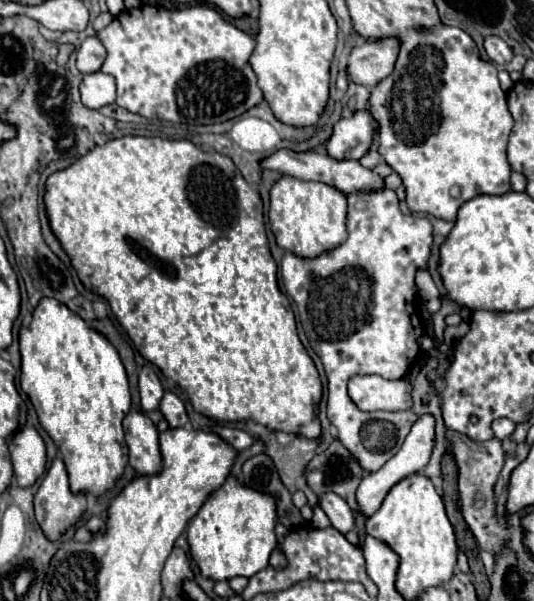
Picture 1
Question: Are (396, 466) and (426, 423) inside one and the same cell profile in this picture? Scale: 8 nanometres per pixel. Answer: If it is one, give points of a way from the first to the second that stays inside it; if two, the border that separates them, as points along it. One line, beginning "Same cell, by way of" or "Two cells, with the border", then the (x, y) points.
Same cell, by way of (402, 458)

